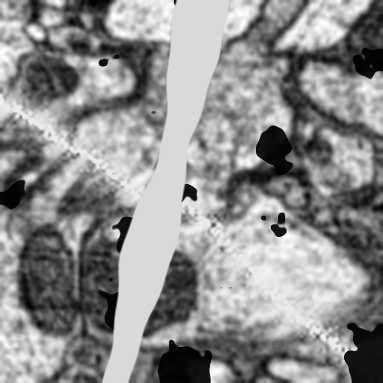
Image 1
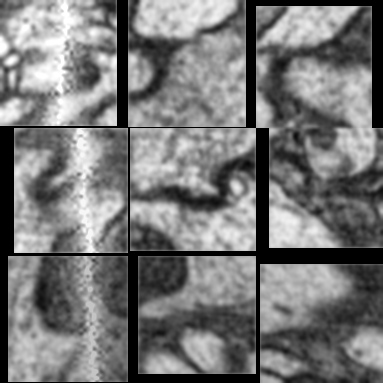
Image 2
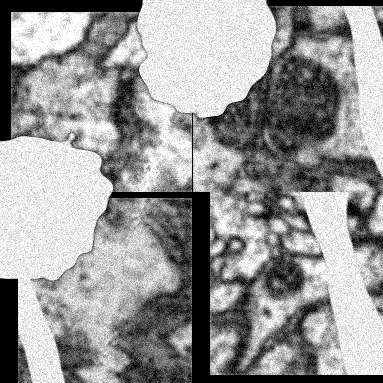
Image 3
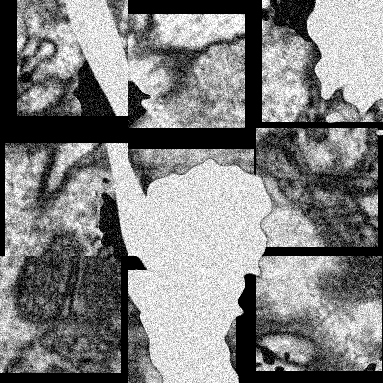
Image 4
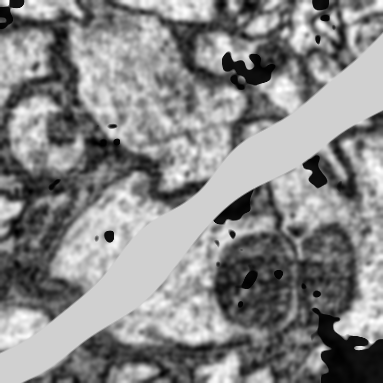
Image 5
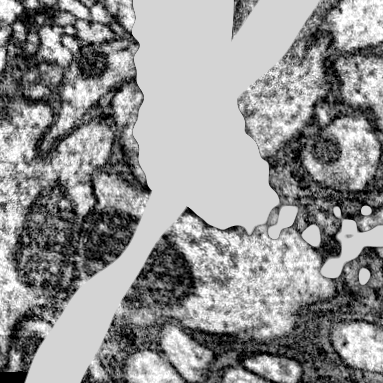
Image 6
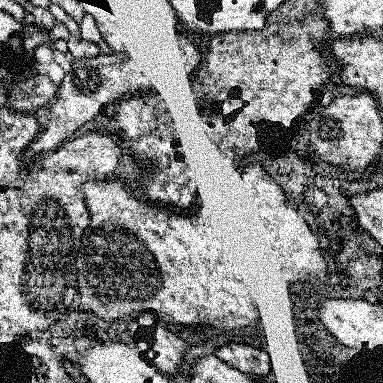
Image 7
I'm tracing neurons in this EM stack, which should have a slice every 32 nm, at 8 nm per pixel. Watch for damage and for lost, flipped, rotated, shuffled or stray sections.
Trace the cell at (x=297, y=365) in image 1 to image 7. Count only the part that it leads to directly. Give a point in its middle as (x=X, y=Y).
(x=253, y=361)

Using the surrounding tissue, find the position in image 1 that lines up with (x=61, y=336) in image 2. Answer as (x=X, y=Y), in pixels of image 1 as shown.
(x=52, y=333)

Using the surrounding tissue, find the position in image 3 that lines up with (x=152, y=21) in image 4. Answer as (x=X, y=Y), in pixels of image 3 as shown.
(x=376, y=205)

